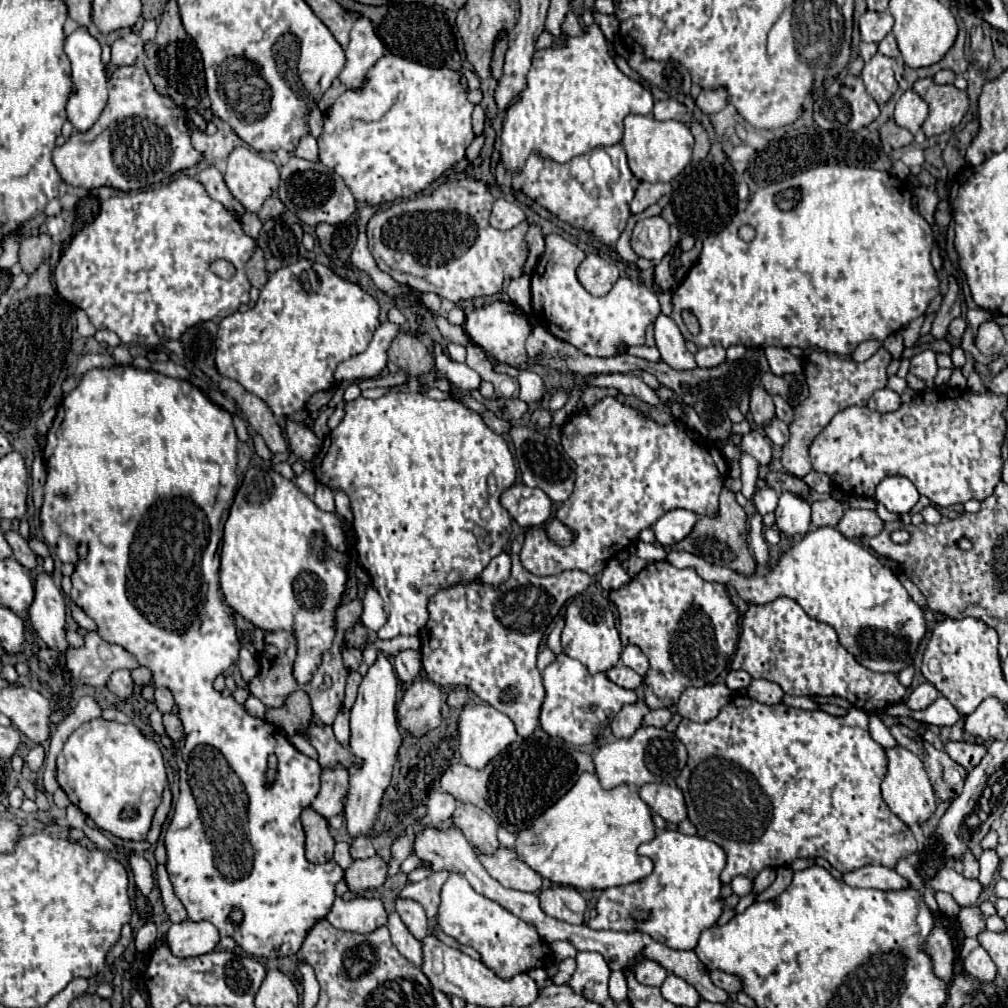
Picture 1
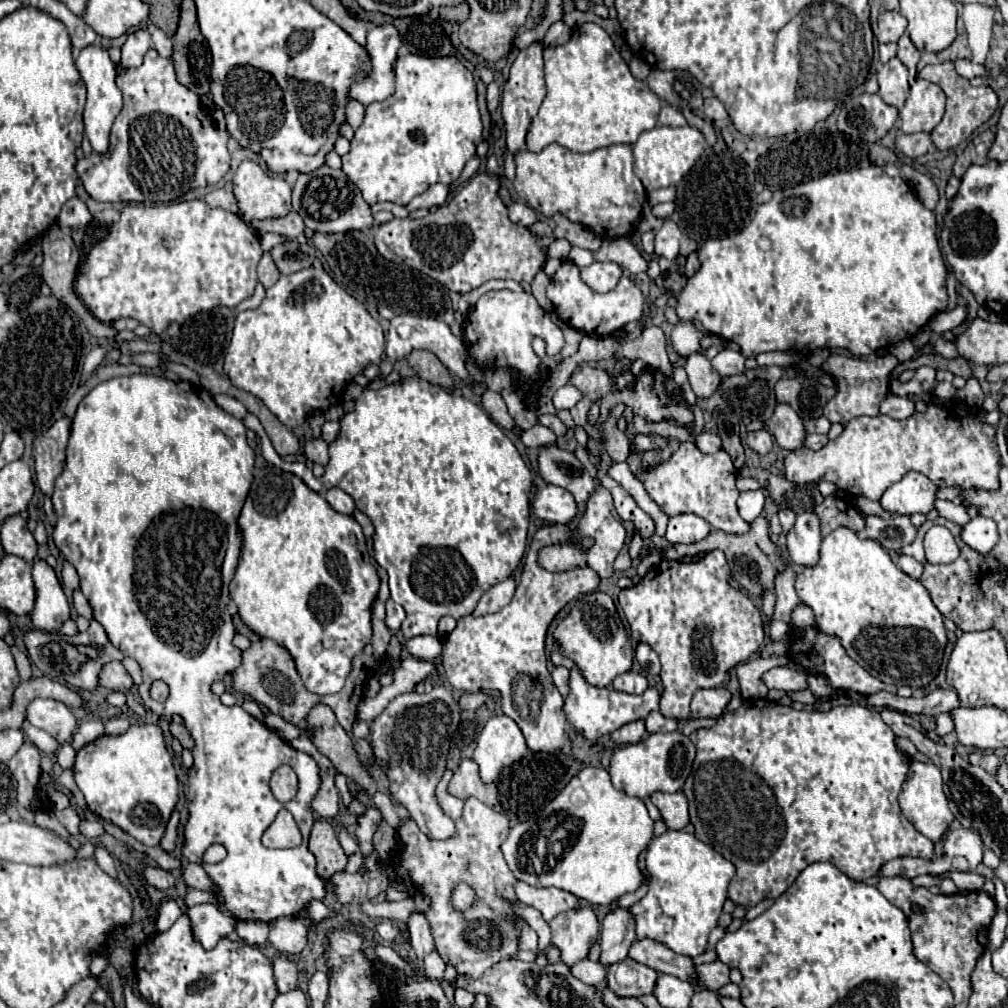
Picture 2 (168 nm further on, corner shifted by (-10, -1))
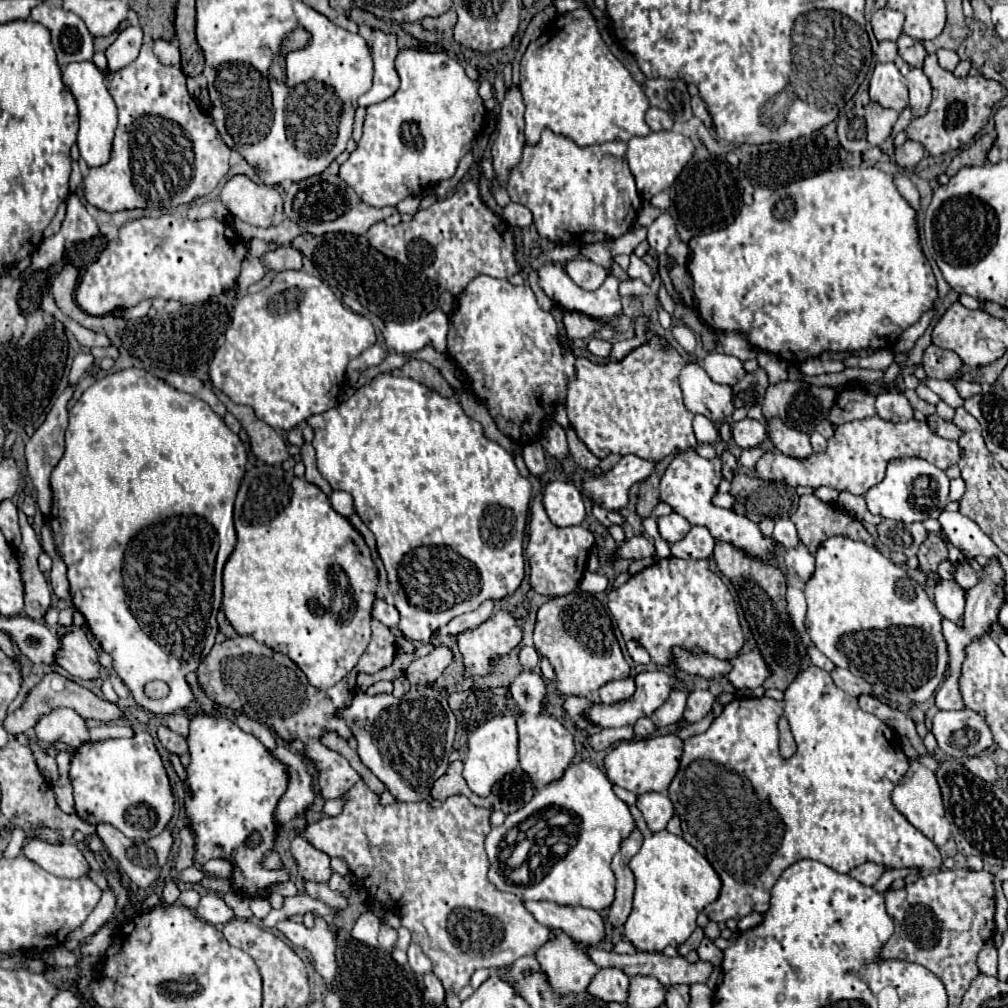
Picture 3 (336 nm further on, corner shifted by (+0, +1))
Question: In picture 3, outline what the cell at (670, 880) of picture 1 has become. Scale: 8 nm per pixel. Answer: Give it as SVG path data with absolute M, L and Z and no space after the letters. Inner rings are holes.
M669 831L645 837L639 853L631 857L629 869L635 877L633 909L625 921L625 937L639 951L663 951L667 945L677 947L695 931L697 915L705 905L719 897L721 881L711 863L697 853L683 837Z

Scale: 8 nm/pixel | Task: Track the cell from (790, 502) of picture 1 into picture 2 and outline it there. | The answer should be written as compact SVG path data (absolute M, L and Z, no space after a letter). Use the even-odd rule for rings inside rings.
M813 511L797 513L795 525L787 533L787 549L797 565L815 565L819 561L819 517Z

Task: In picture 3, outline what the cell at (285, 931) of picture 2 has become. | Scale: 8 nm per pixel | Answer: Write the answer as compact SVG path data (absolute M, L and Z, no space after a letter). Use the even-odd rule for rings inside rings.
M319 919L315 927L305 927L303 923L295 921L283 921L277 925L277 929L291 939L291 943L305 947L313 953L313 959L317 961L315 971L325 981L327 989L333 989L331 983L337 975L337 963L335 963L335 935L327 929L327 925Z

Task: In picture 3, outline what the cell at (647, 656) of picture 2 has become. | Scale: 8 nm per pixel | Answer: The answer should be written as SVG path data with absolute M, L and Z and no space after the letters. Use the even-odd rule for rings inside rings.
M627 641L627 651L629 651L629 655L631 655L631 659L633 659L635 663L647 665L647 663L651 661L651 659L649 659L647 649L645 649L643 645L639 645L637 641Z

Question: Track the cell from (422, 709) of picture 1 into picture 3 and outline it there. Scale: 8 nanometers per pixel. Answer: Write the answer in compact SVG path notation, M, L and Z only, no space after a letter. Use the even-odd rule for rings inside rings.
M413 685L403 699L397 699L387 693L371 697L367 693L357 691L351 705L335 711L335 715L345 719L347 727L357 739L357 751L361 761L373 771L375 777L379 777L387 785L387 789L397 797L397 801L405 803L405 801L427 799L433 783L447 771L449 755L453 751L457 721L447 705L447 699L433 685Z

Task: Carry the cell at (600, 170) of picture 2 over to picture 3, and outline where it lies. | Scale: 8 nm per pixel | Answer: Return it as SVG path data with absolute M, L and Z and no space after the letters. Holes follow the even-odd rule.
M545 129L537 145L523 149L521 163L511 171L507 193L513 203L521 203L533 213L541 239L577 245L617 239L633 227L641 209L625 151L623 141L579 147L571 137Z

